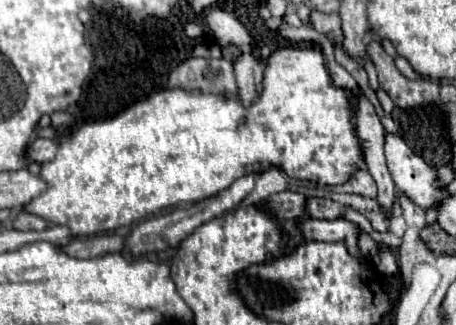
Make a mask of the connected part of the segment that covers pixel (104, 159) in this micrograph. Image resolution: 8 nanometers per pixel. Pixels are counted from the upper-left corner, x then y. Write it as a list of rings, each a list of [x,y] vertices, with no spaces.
[[[282,47],[276,49],[274,53],[270,53],[270,57],[266,59],[266,67],[264,67],[264,81],[262,81],[262,91],[258,95],[258,99],[254,103],[250,103],[248,107],[236,97],[228,97],[228,95],[214,95],[214,93],[204,93],[200,89],[188,91],[182,87],[176,89],[162,89],[152,93],[150,97],[134,103],[132,107],[128,107],[126,111],[122,111],[120,115],[112,117],[112,119],[103,119],[97,121],[86,121],[83,125],[77,127],[71,135],[62,141],[62,145],[58,147],[58,155],[54,161],[44,163],[40,177],[48,183],[48,191],[44,191],[42,195],[38,195],[36,199],[32,199],[32,203],[28,203],[26,211],[32,211],[34,215],[40,215],[42,219],[46,219],[52,225],[66,225],[70,227],[70,231],[80,237],[80,235],[94,235],[94,233],[102,233],[102,231],[112,231],[124,225],[132,225],[134,221],[142,221],[144,217],[148,217],[150,213],[156,213],[164,207],[172,207],[178,203],[196,203],[202,199],[208,199],[212,195],[218,195],[220,191],[228,189],[236,179],[250,175],[250,173],[264,173],[272,167],[282,169],[288,177],[292,179],[300,179],[300,181],[314,181],[323,186],[342,185],[346,183],[358,169],[360,163],[364,163],[364,147],[360,137],[356,135],[356,123],[352,121],[352,111],[348,109],[348,99],[342,87],[334,87],[322,57],[322,51],[316,47]]]

